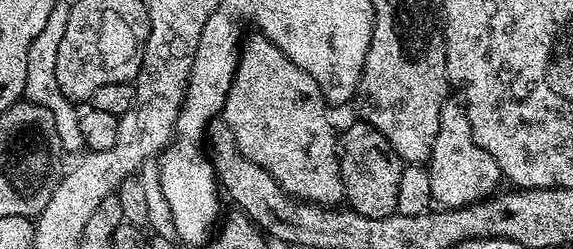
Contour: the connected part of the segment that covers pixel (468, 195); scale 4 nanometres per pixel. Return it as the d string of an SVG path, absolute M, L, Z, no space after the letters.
M457 100L446 101L442 105L439 136L435 136L435 148L427 169L431 176L431 196L434 203L450 210L458 210L462 206L470 206L472 202L488 199L498 189L497 181L502 181L503 178L493 157L475 140L464 105Z

